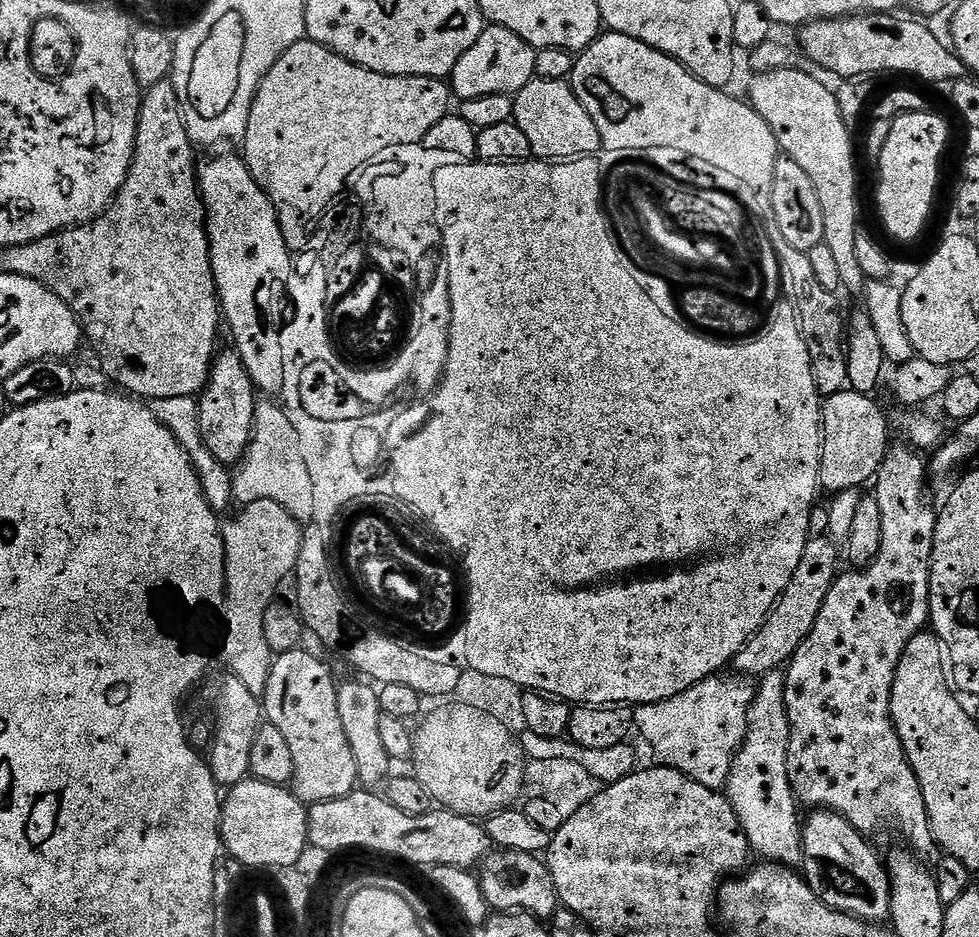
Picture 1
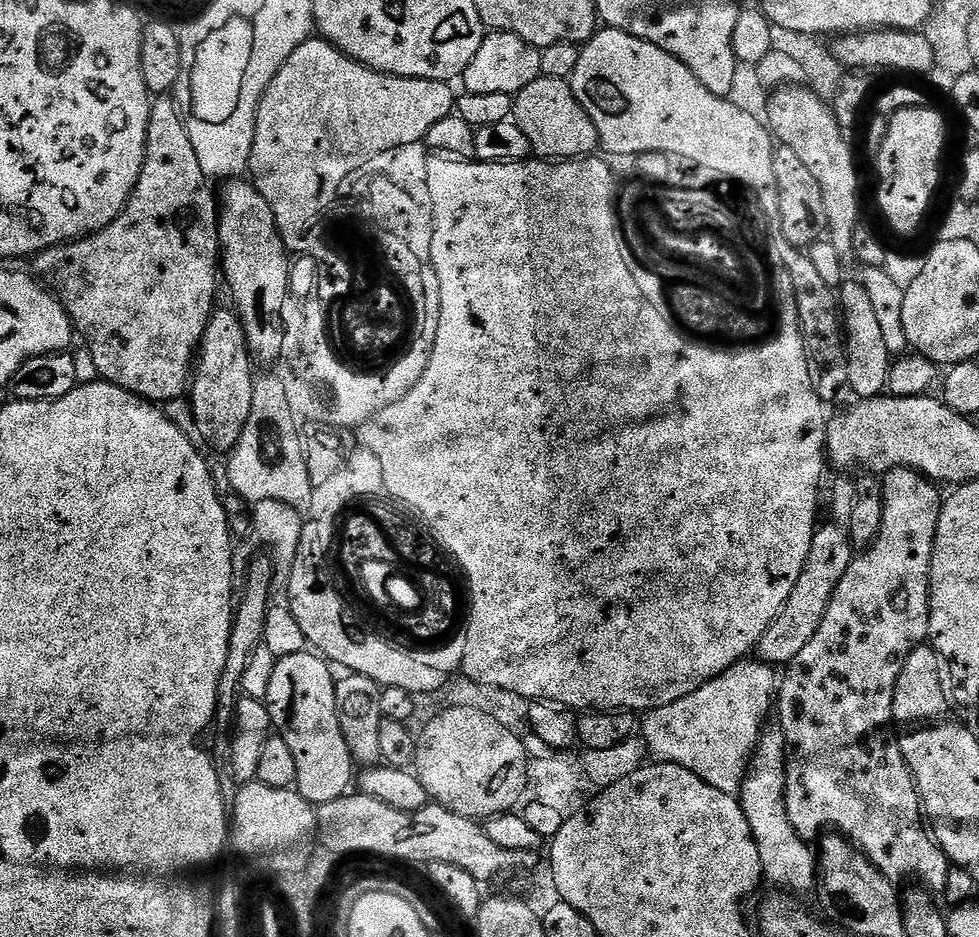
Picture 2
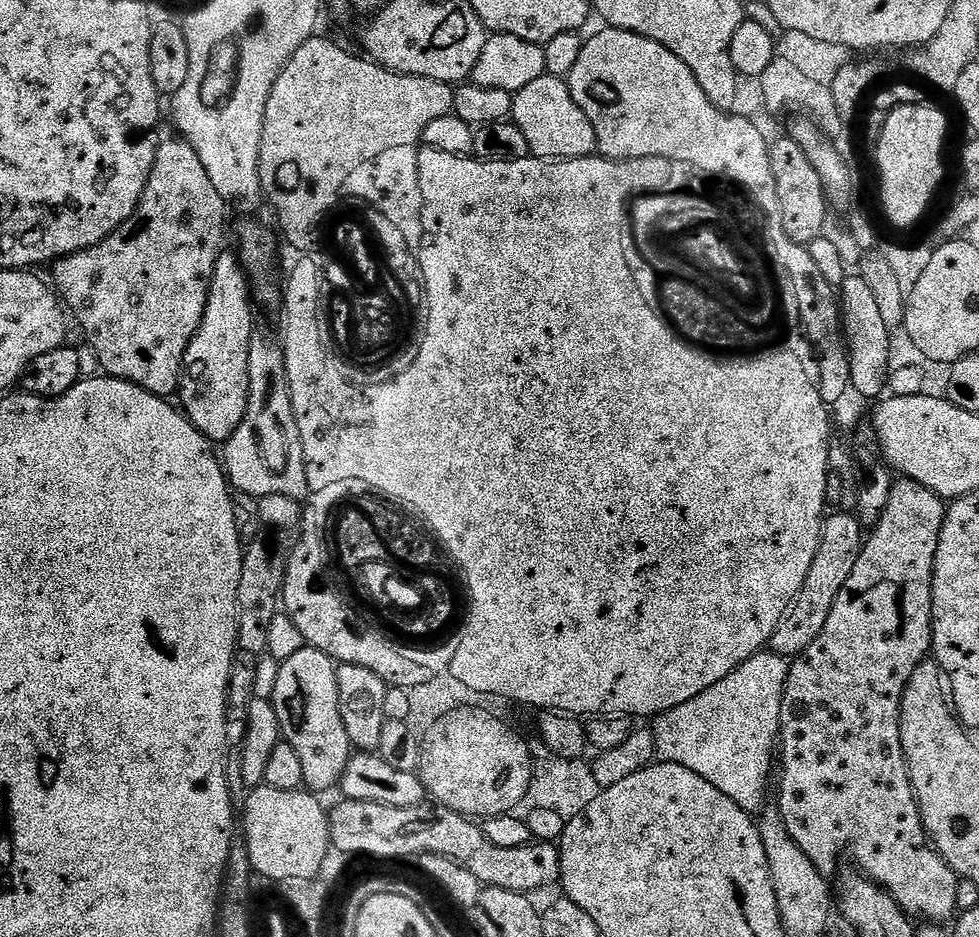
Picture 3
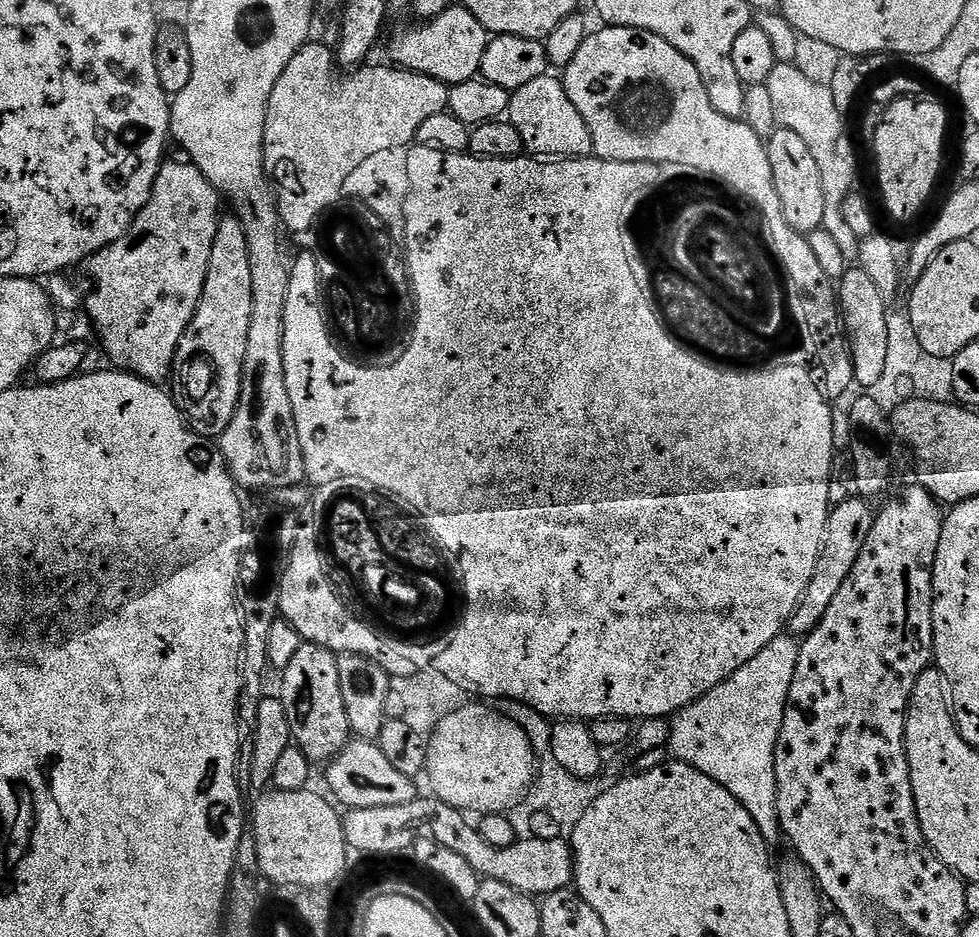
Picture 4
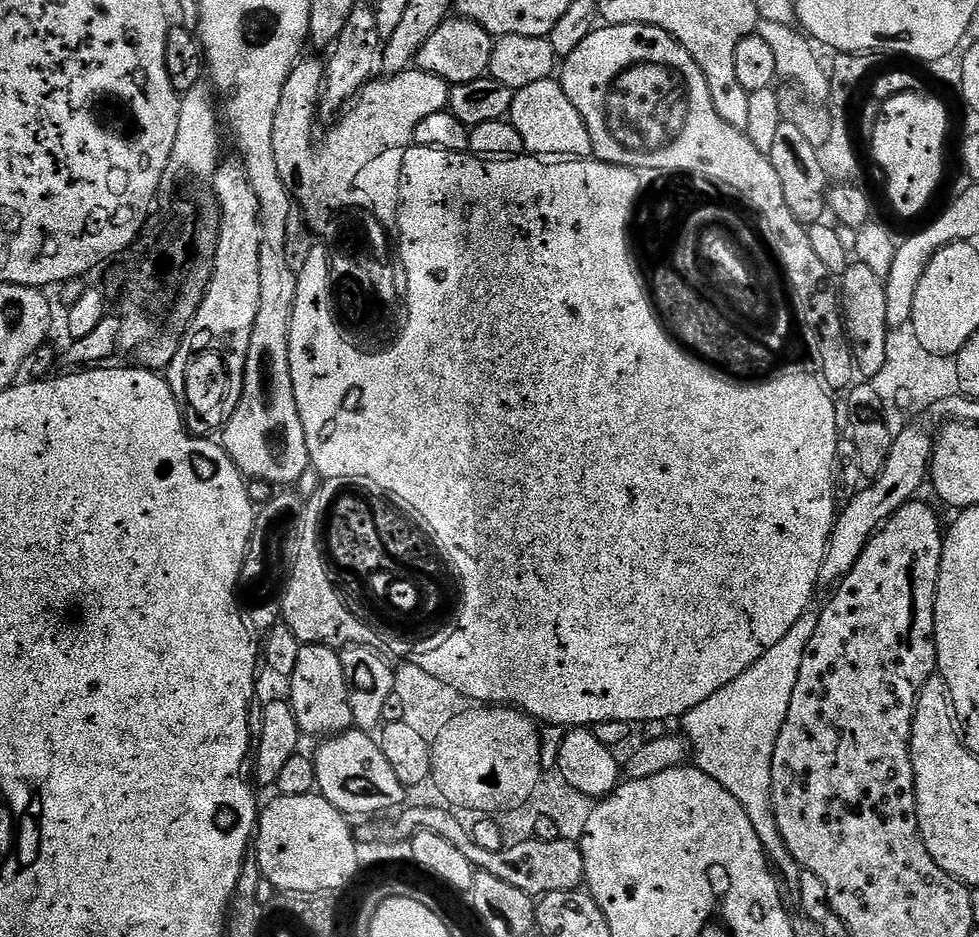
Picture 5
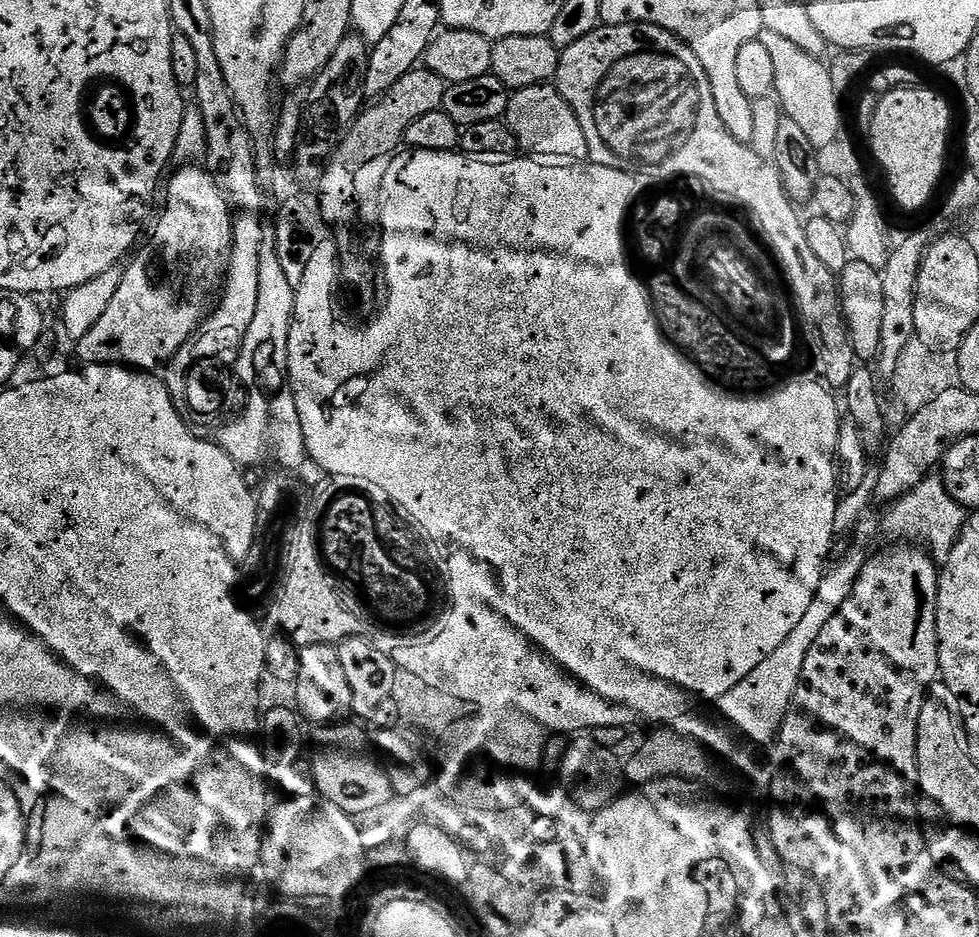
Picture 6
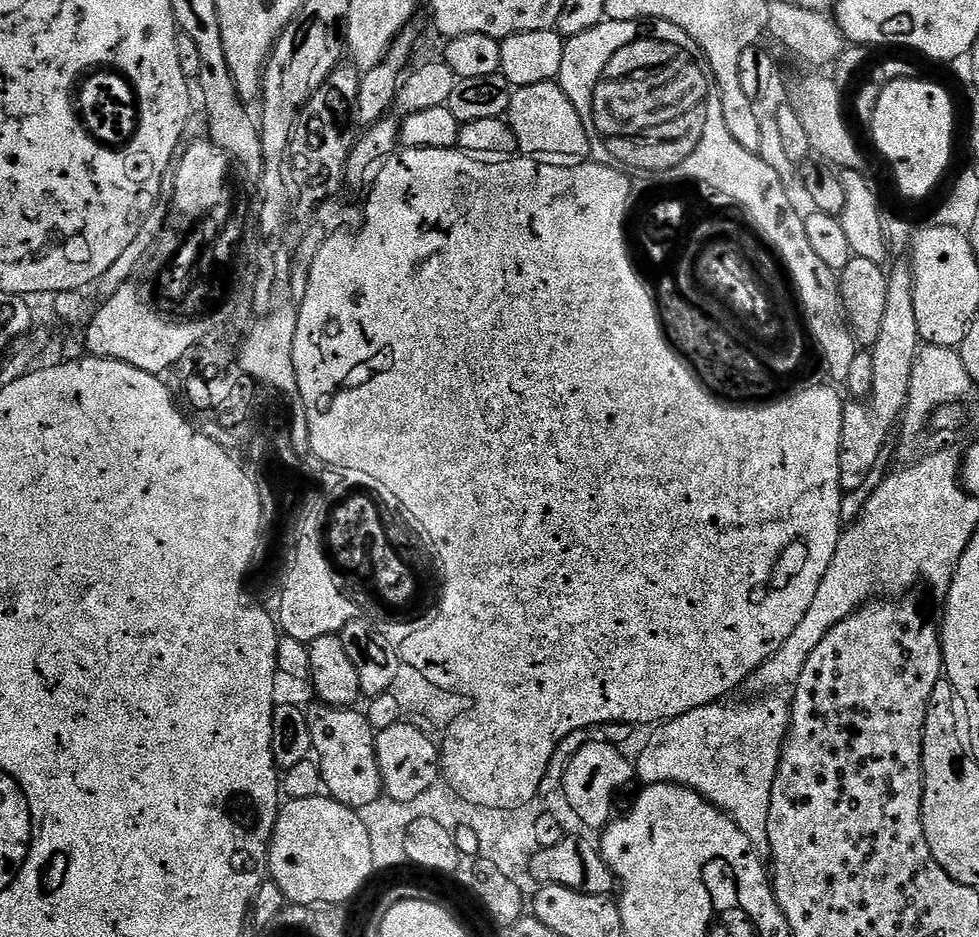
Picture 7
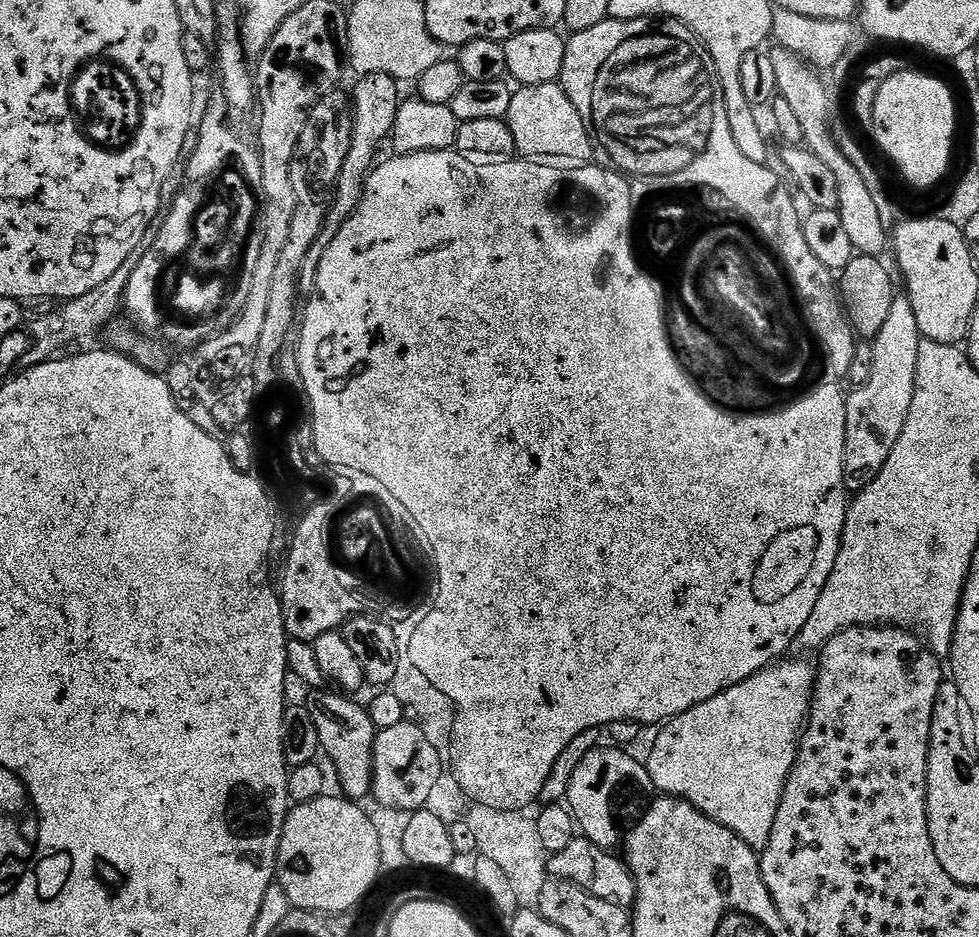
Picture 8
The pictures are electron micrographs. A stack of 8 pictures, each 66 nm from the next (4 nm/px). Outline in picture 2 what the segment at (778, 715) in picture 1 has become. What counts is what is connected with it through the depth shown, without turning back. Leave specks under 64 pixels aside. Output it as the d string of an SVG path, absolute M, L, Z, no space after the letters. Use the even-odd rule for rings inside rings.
M772 726L761 735L756 752L752 756L752 765L748 768L748 777L740 787L739 802L746 818L750 822L750 830L758 842L758 850L762 858L764 875L770 881L773 880L780 888L789 888L792 892L808 892L818 884L818 860L810 849L809 841L800 839L800 835L794 830L794 826L788 817L788 810L784 796L788 786L788 747L784 731L778 726Z

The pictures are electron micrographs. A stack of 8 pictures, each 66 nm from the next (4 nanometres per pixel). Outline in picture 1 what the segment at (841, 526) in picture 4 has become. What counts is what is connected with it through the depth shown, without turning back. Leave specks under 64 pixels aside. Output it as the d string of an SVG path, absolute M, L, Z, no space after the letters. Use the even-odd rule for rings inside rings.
M809 539L806 550L802 554L802 562L798 562L798 570L794 570L794 578L790 578L776 607L768 613L768 619L764 621L764 625L746 641L743 650L736 655L734 668L745 672L745 674L740 673L745 677L762 678L767 672L783 669L791 661L798 646L802 646L804 639L812 633L814 622L826 602L826 594L830 594L832 584L838 575L837 545L831 539L823 539Z

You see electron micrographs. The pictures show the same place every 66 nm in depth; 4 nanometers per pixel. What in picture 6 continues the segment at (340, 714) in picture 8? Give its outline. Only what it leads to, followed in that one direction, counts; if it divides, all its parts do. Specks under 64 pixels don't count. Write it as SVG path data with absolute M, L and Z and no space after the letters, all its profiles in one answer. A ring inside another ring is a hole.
M333 722L320 726L316 731L316 757L310 763L316 790L324 799L334 802L343 812L357 818L366 810L376 809L390 801L394 793L388 769L378 759L370 736L356 724Z

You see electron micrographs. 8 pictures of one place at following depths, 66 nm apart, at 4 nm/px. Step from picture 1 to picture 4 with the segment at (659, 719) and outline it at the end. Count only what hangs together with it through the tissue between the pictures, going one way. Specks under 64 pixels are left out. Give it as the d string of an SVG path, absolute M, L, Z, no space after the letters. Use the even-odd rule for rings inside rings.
M782 634L774 638L766 650L754 654L730 678L671 717L666 745L671 759L702 770L706 778L714 778L718 786L730 790L746 814L754 818L754 826L769 846L782 840L776 801L776 747L799 653L797 637Z

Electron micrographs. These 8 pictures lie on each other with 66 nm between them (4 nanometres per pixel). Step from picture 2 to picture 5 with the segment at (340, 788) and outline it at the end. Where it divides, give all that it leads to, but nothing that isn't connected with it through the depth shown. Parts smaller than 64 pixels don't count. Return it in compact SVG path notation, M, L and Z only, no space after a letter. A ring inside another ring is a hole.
M321 644L303 645L288 685L290 686L286 696L294 710L294 718L298 718L298 726L305 737L338 736L353 727L346 678L342 678L342 662L337 649L327 648Z

